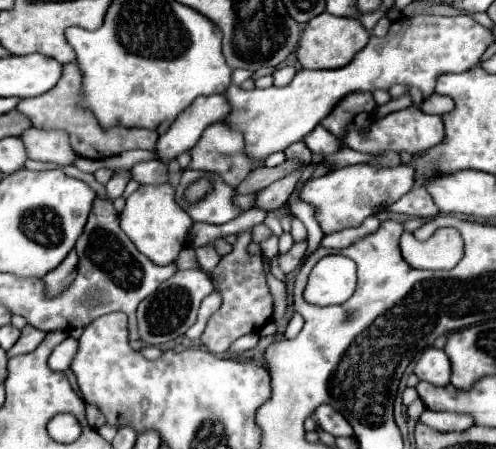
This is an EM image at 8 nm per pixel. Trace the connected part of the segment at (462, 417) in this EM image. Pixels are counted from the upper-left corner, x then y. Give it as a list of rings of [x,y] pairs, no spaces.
[[[422,414],[420,422],[440,432],[462,432],[474,426],[474,420],[468,414]]]

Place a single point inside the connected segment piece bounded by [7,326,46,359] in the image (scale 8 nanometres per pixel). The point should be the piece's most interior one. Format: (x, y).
(31, 337)

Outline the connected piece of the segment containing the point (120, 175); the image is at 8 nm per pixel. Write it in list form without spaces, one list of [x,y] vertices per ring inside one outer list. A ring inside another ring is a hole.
[[[120,170],[120,172],[114,172],[114,178],[106,184],[106,194],[110,200],[116,200],[122,196],[124,188],[126,188],[126,182],[130,180],[130,172],[128,170]]]

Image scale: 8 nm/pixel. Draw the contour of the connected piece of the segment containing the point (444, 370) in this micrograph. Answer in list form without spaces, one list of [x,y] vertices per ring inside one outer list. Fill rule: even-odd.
[[[434,346],[426,348],[422,352],[422,356],[418,358],[416,366],[414,366],[414,374],[420,380],[426,380],[434,386],[444,386],[450,382],[450,360],[444,354],[444,350],[438,350]]]

